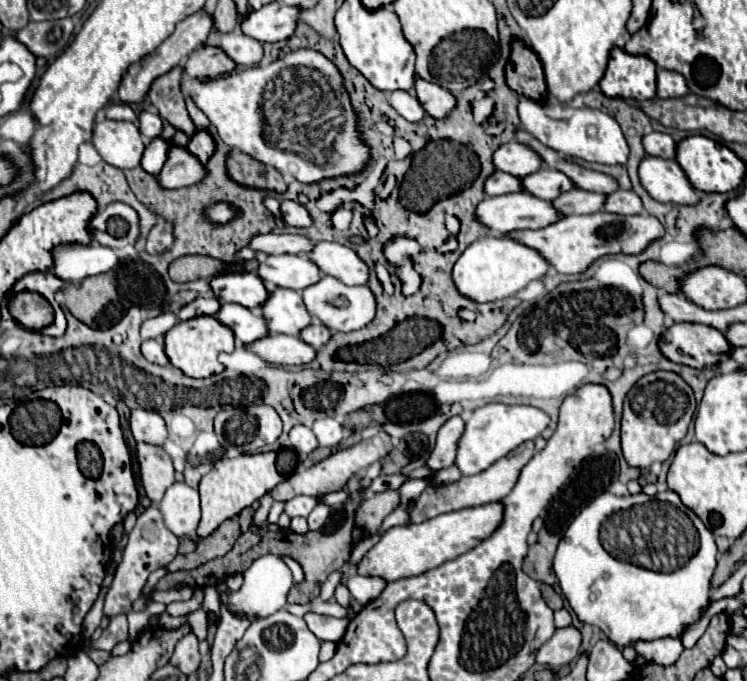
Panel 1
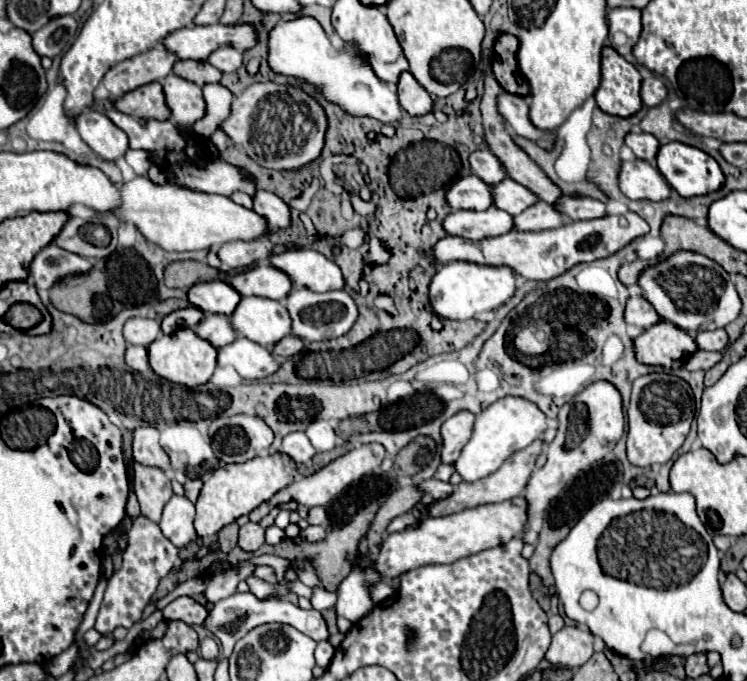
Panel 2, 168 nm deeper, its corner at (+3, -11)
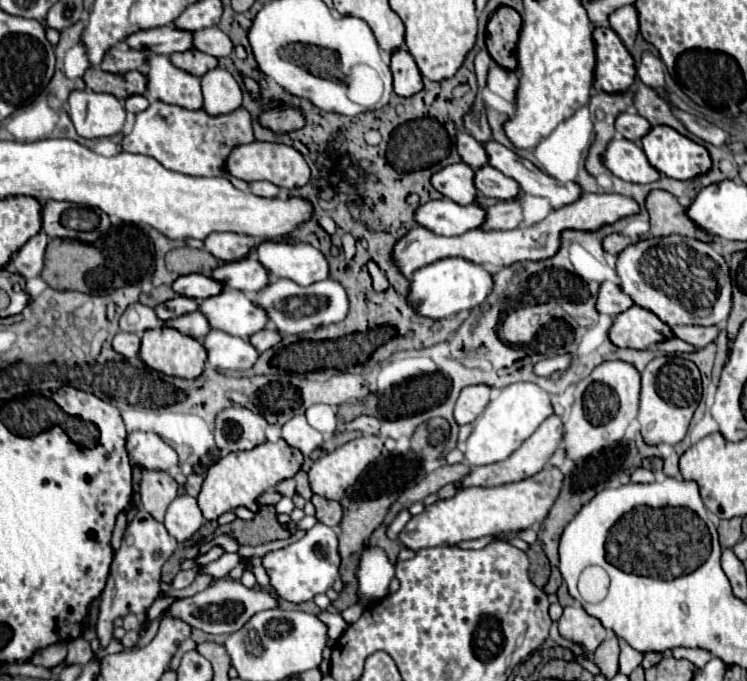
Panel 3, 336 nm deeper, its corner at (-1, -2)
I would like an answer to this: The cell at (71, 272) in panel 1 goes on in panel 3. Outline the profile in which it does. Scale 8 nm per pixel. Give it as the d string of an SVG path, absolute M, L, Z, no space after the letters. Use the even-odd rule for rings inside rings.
M38 232L34 238L30 238L24 248L12 256L12 266L18 274L24 278L36 278L44 270L44 250L48 246L50 238L44 232Z

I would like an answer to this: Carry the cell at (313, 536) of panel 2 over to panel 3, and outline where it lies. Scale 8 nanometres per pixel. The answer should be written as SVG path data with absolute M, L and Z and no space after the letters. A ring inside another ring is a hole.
M316 522L304 538L292 542L292 548L284 550L284 558L280 558L282 550L268 552L264 556L264 568L270 576L270 584L276 590L276 594L288 602L300 604L306 600L312 600L316 594L326 592L332 582L338 578L338 566L340 566L340 556L338 556L338 538L336 530Z

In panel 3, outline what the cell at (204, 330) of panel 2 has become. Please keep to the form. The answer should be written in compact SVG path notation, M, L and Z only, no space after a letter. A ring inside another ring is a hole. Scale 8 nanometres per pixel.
M200 310L190 312L190 314L184 314L184 316L174 318L174 320L168 320L164 324L166 326L172 326L172 328L178 328L180 332L184 332L188 336L194 336L198 340L204 340L204 334L208 334L212 330L208 318L204 318L204 314Z

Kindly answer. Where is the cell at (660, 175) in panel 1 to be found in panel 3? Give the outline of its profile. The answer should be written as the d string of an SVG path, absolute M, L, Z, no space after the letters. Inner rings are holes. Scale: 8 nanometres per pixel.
M612 140L606 148L604 164L614 176L626 182L648 184L660 178L660 172L652 170L648 158L644 158L644 150L630 140Z

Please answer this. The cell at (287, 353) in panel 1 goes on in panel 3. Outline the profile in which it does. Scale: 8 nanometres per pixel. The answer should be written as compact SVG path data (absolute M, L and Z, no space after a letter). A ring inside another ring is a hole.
M210 330L202 344L208 352L208 362L220 370L250 370L260 356L250 340L226 334L222 330Z

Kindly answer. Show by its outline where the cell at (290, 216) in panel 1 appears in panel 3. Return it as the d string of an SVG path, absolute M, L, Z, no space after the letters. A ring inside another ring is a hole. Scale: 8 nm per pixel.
M250 182L250 192L260 198L278 198L280 196L280 188L274 186L272 182Z

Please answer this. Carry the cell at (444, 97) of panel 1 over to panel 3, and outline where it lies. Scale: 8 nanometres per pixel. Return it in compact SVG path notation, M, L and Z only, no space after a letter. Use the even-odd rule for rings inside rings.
M396 50L392 54L392 74L394 74L394 92L398 96L410 98L412 94L418 94L424 88L422 74L414 62L414 58L404 50Z

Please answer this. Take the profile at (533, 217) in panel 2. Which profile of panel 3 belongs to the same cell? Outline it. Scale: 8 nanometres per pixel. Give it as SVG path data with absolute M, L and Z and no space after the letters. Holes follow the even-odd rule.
M518 200L498 202L488 208L484 230L514 230L524 220L524 210Z

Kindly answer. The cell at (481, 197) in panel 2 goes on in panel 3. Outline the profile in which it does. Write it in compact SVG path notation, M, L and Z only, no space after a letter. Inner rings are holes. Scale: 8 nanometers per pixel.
M460 162L436 172L432 176L432 186L458 204L472 204L476 200L476 186L472 178L474 170L468 164Z

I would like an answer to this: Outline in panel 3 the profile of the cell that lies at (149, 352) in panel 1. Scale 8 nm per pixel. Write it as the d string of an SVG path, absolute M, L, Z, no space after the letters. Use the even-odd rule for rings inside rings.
M118 332L118 334L114 336L112 346L114 346L114 350L116 350L118 354L122 354L124 358L134 358L134 356L138 356L138 352L140 352L140 342L142 342L142 340L140 340L136 334Z

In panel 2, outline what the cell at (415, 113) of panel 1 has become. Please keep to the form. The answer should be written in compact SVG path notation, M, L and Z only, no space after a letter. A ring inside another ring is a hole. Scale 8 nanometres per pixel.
M308 15L292 21L278 21L268 33L268 65L274 73L296 77L314 85L324 99L338 105L346 115L372 117L382 123L394 123L402 117L402 107L396 99L396 85L384 83L372 71L366 55L356 43L344 43L332 53L332 43L322 25Z

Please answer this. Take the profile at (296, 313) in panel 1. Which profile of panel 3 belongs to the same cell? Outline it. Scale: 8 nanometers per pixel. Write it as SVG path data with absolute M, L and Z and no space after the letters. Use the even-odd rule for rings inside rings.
M232 288L202 300L200 310L208 316L212 328L240 338L250 338L252 334L264 330L270 322L268 314L264 314L264 310L260 310L248 294Z

